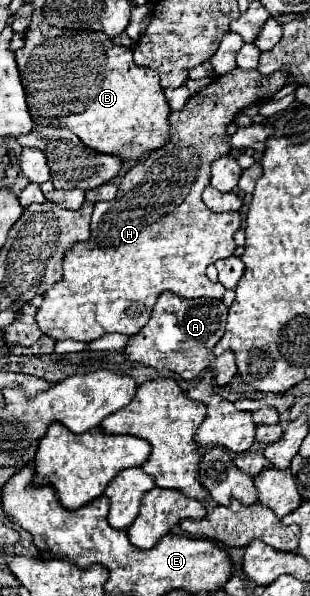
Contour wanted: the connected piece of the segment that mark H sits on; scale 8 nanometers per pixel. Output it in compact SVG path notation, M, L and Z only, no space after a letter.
M258 69L218 75L208 87L194 93L180 111L170 113L170 133L172 141L158 151L148 153L144 161L138 161L122 179L120 191L114 201L102 201L94 205L92 213L92 235L86 243L74 243L62 261L62 281L56 281L46 293L44 301L36 311L36 323L44 335L62 341L74 339L90 343L106 333L136 335L144 323L150 319L152 307L160 293L172 291L184 299L222 299L224 285L212 283L206 277L206 267L218 259L234 255L236 243L234 233L240 229L240 213L214 213L202 201L204 187L210 185L210 165L222 155L230 153L226 125L246 109L248 105L258 105L268 101L278 89L290 81L290 69L280 69L272 75L260 75Z

